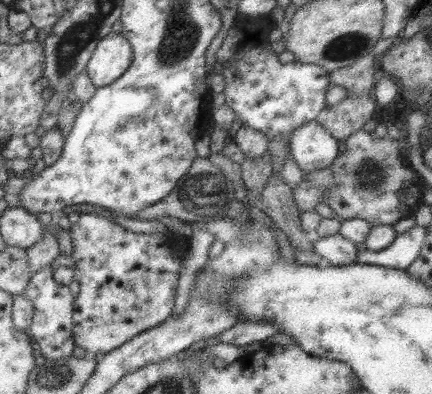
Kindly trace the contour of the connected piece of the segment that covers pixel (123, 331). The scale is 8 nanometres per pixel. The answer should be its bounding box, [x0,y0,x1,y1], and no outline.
[69,213,187,359]

